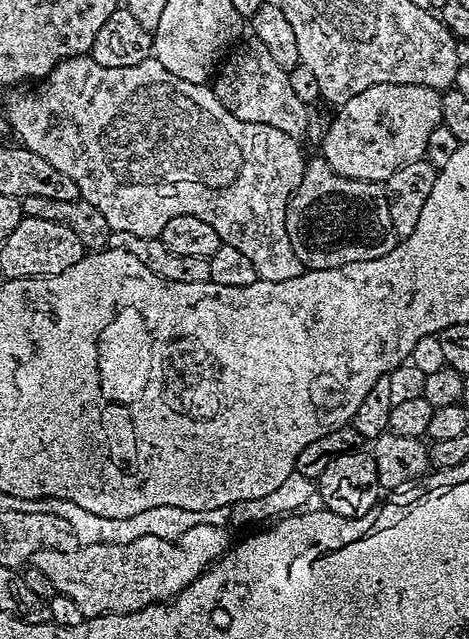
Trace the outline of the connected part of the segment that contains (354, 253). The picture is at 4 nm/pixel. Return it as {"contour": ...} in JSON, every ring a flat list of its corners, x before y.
{"contour":[[316,158,306,162,301,184,289,198,285,214,287,237,291,237,291,249,295,249,302,268,335,269,391,253,399,240,391,229,384,186,343,177,327,165,325,158]]}

